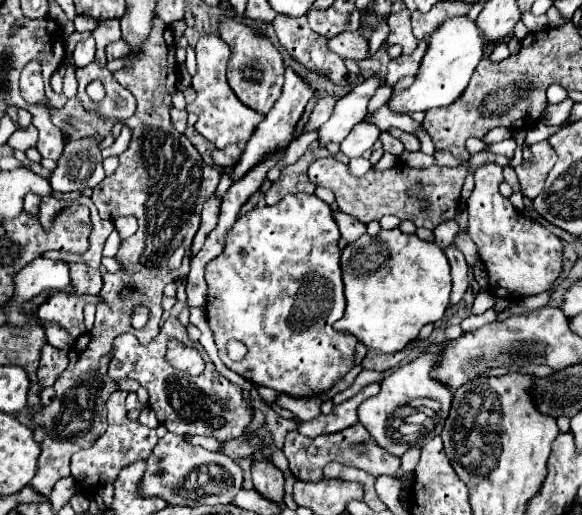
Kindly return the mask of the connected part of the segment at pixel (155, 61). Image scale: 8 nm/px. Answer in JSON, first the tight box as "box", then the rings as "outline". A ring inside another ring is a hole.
{"box":[30,18,220,498],"outline":[[[152,18],[152,30],[148,34],[148,40],[144,42],[144,46],[140,46],[140,50],[132,50],[132,60],[130,64],[126,64],[124,68],[120,68],[118,72],[114,72],[116,82],[120,82],[126,90],[130,90],[136,98],[136,114],[132,118],[128,118],[124,124],[128,124],[132,128],[132,140],[126,152],[120,154],[120,164],[116,168],[116,172],[112,176],[106,176],[100,186],[96,186],[92,190],[92,202],[96,204],[98,213],[102,219],[114,221],[118,216],[126,216],[132,214],[138,218],[138,232],[128,238],[120,250],[116,252],[116,260],[122,264],[122,270],[116,274],[106,272],[104,274],[104,288],[100,292],[100,302],[96,304],[96,320],[94,320],[94,328],[88,330],[84,336],[80,336],[76,340],[74,352],[68,364],[68,368],[62,372],[62,376],[56,380],[54,384],[54,400],[50,406],[44,406],[38,412],[30,412],[30,418],[34,422],[34,428],[44,428],[46,436],[42,442],[42,454],[38,458],[38,472],[32,478],[32,490],[38,490],[40,496],[48,498],[54,484],[60,478],[70,476],[70,456],[82,448],[92,446],[92,442],[96,442],[96,438],[100,438],[100,434],[104,434],[106,430],[106,402],[110,398],[110,394],[114,390],[136,390],[140,386],[136,386],[134,380],[112,380],[108,378],[108,362],[112,358],[112,342],[116,336],[132,332],[138,340],[142,340],[144,344],[148,344],[158,332],[160,332],[160,316],[162,316],[162,290],[166,284],[174,282],[176,278],[186,274],[186,266],[182,264],[176,270],[168,268],[168,258],[172,256],[172,252],[180,246],[180,244],[188,244],[188,232],[194,228],[198,228],[200,222],[200,210],[202,210],[202,202],[206,202],[218,182],[220,182],[220,174],[214,166],[206,164],[202,160],[202,156],[198,154],[198,150],[190,144],[190,140],[180,134],[172,122],[170,122],[170,108],[172,108],[172,100],[170,94],[176,90],[176,60],[174,60],[174,34],[172,34],[172,26],[164,24],[160,18]],[[136,306],[146,306],[150,310],[150,320],[142,330],[136,330],[132,326],[132,310]]]}

